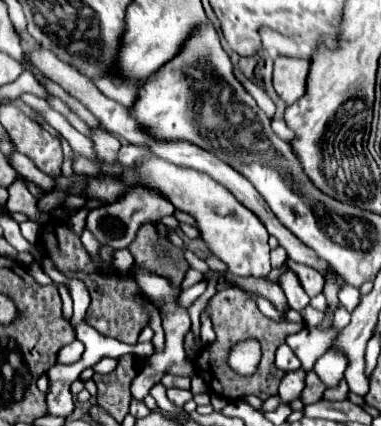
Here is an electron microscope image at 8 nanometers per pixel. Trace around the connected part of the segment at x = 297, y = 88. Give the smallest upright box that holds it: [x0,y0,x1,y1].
[274,56,308,104]

